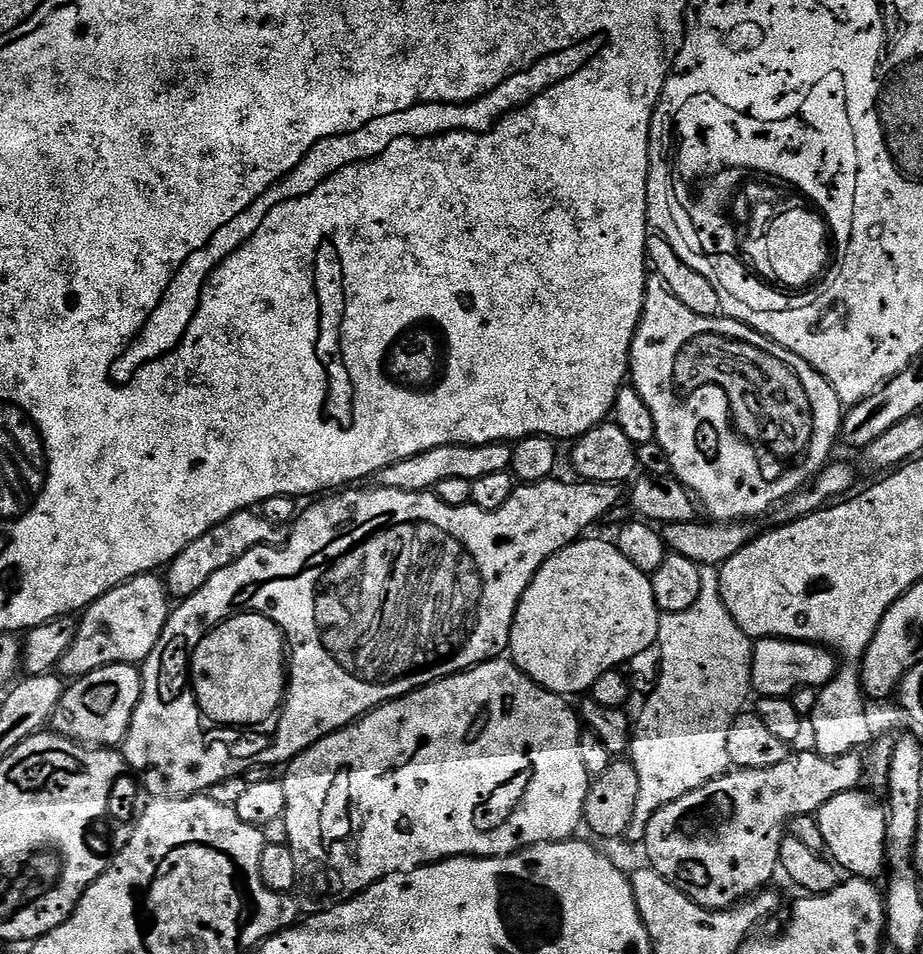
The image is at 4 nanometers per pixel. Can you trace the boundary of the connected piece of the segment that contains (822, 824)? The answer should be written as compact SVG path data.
M863 789L843 792L824 803L816 814L827 855L855 879L875 881L886 870L887 809Z

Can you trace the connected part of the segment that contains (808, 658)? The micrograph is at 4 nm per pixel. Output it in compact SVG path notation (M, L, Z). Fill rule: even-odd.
M760 638L755 641L754 647L752 649L752 688L755 691L760 691L759 695L761 697L766 696L782 696L785 698L791 697L792 693L798 691L799 688L815 688L817 690L823 689L825 686L823 684L828 684L832 680L832 675L836 672L836 664L838 665L838 660L835 655L829 649L818 645L818 644L805 644L802 640L778 640L775 638Z

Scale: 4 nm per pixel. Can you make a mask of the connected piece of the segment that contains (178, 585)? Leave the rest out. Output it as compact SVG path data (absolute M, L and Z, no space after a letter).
M245 510L226 518L217 528L211 528L205 536L190 542L182 554L178 554L172 563L167 565L166 587L169 597L187 598L193 596L218 570L230 566L238 558L245 556L250 550L261 546L276 546L281 543L282 532L263 514L256 510Z

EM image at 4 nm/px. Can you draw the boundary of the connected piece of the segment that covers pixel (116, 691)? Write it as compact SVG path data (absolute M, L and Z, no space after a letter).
M134 664L102 666L90 674L73 679L65 687L50 724L59 735L85 746L115 749L128 737L134 710L140 701L142 672Z

